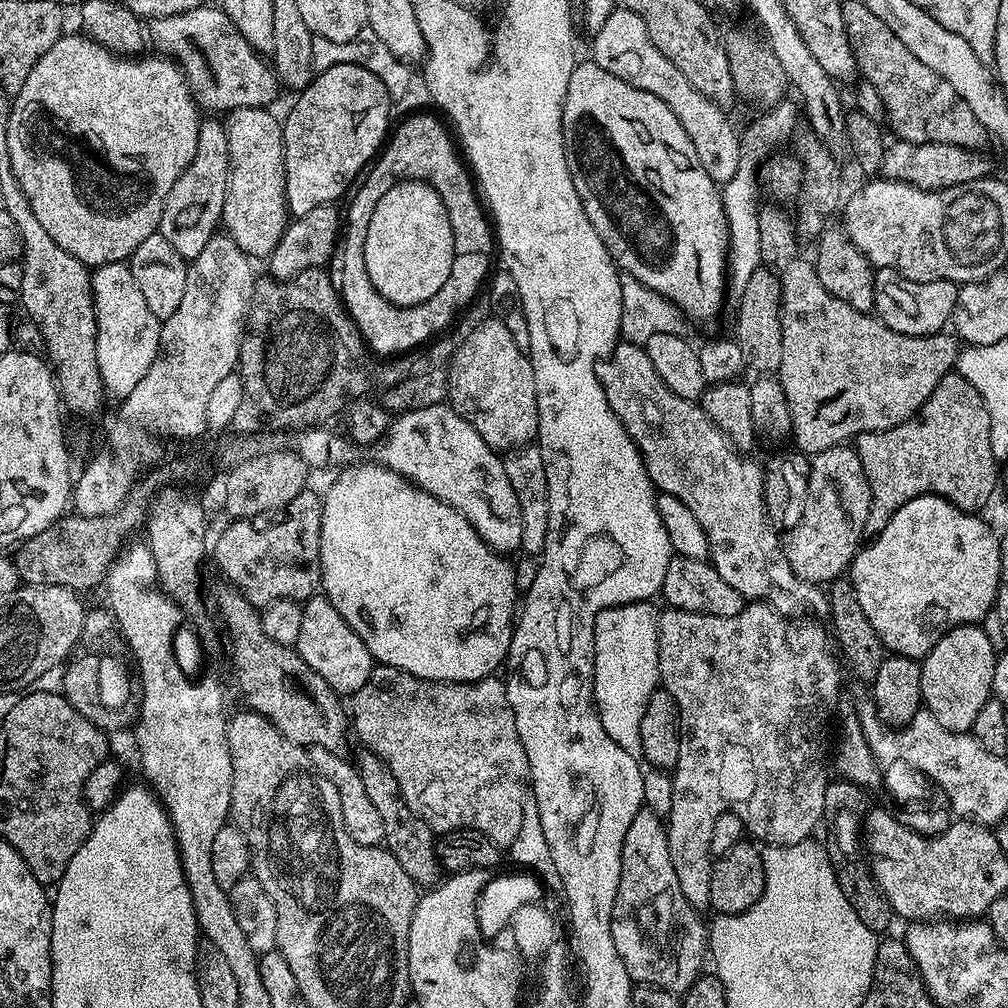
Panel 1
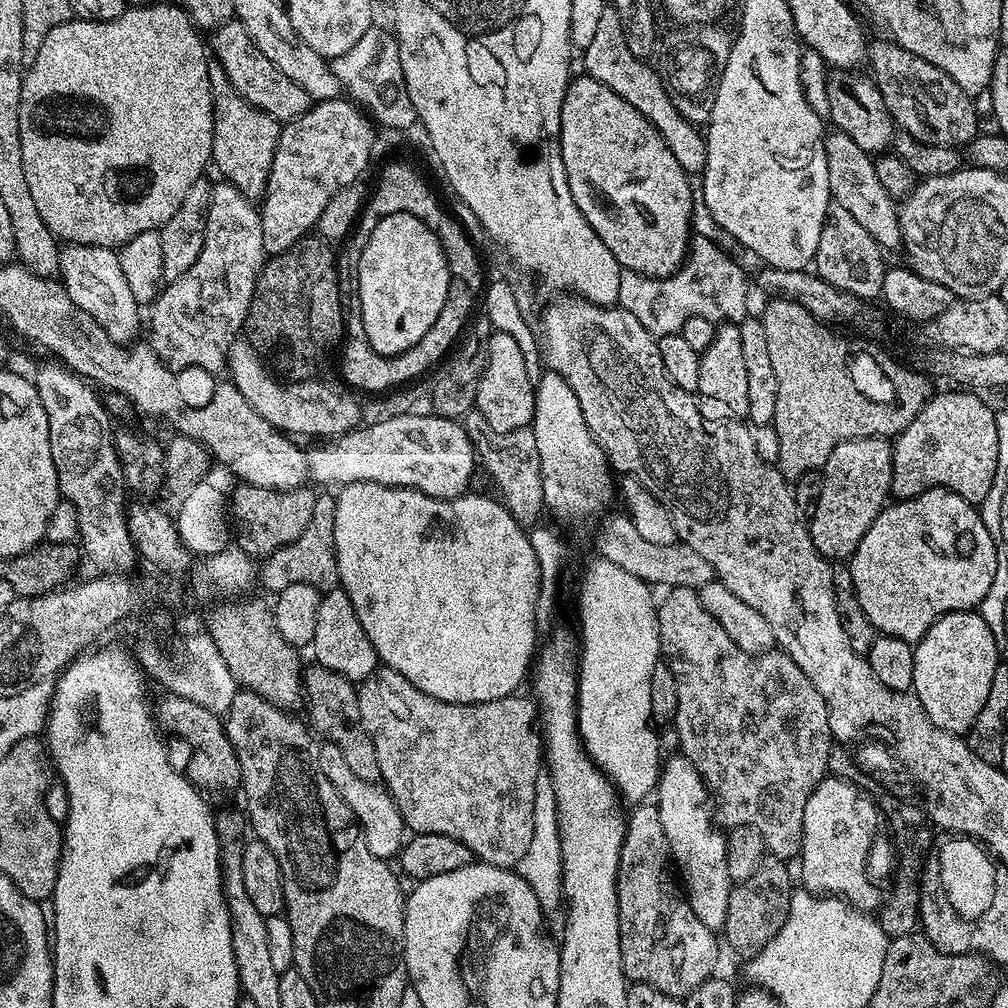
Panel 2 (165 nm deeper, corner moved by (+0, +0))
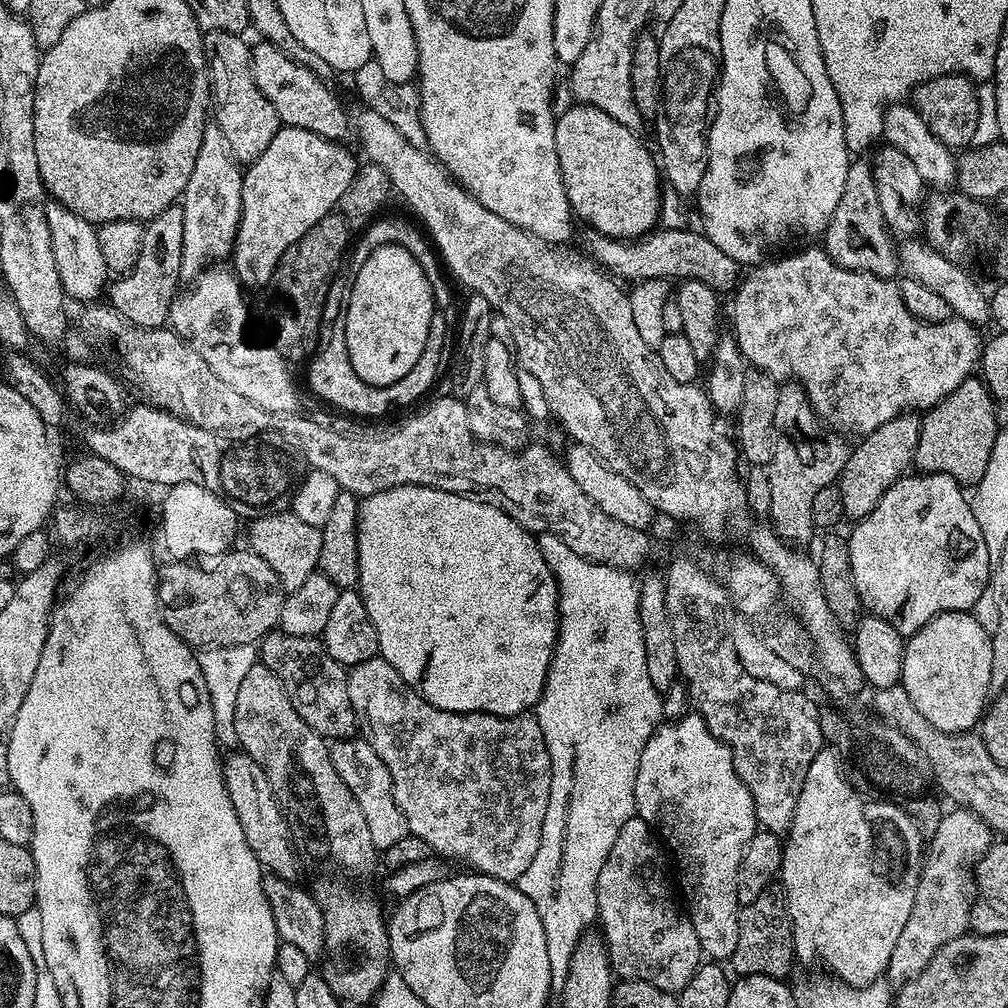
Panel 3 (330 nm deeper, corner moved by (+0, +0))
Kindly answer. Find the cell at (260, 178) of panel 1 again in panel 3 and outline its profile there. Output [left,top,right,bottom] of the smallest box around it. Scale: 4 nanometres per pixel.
[204,30,282,166]

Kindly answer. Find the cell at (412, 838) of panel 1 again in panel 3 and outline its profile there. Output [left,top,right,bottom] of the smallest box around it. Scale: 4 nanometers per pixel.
[258,630,358,742]

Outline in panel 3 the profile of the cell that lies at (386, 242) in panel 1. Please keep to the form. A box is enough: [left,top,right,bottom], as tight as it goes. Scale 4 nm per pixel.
[346,244,437,387]

